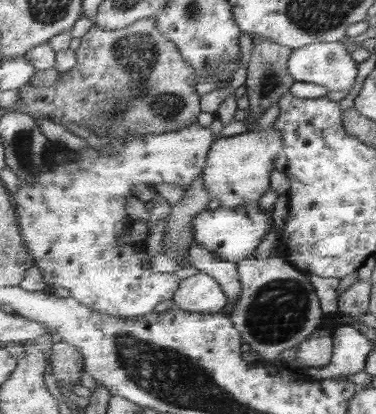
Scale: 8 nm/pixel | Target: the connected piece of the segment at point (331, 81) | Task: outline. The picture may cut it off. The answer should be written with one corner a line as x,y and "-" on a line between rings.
341,41
314,43
295,50
290,61
290,70
298,81
320,84
332,92
334,90
338,90
338,92
352,90
360,76
359,62
354,60
353,55
348,51
348,45

